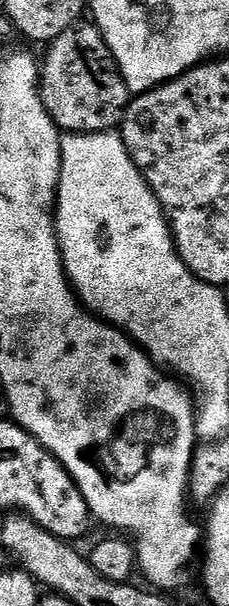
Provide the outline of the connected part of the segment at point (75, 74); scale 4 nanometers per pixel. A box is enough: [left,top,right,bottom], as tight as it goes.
[40,22,132,134]

